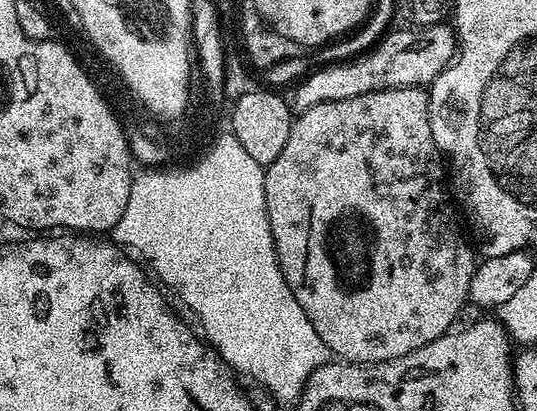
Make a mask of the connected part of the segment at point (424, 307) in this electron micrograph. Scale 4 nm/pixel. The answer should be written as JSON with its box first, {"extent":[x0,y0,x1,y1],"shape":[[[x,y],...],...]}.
{"extent":[264,86,478,364],"shape":[[[419,86],[371,90],[366,92],[366,96],[350,96],[350,100],[334,100],[303,111],[293,121],[286,148],[282,148],[278,160],[274,160],[265,169],[264,199],[282,276],[290,292],[294,292],[294,300],[302,304],[302,312],[306,312],[310,324],[314,324],[314,332],[322,336],[326,348],[337,359],[348,364],[394,360],[438,340],[457,325],[456,317],[459,316],[464,302],[466,306],[469,301],[470,280],[472,273],[476,271],[478,258],[472,255],[472,250],[460,231],[460,222],[456,219],[458,210],[454,205],[449,183],[448,186],[444,183],[444,170],[446,174],[445,159],[436,147],[430,128],[428,95]]]}

